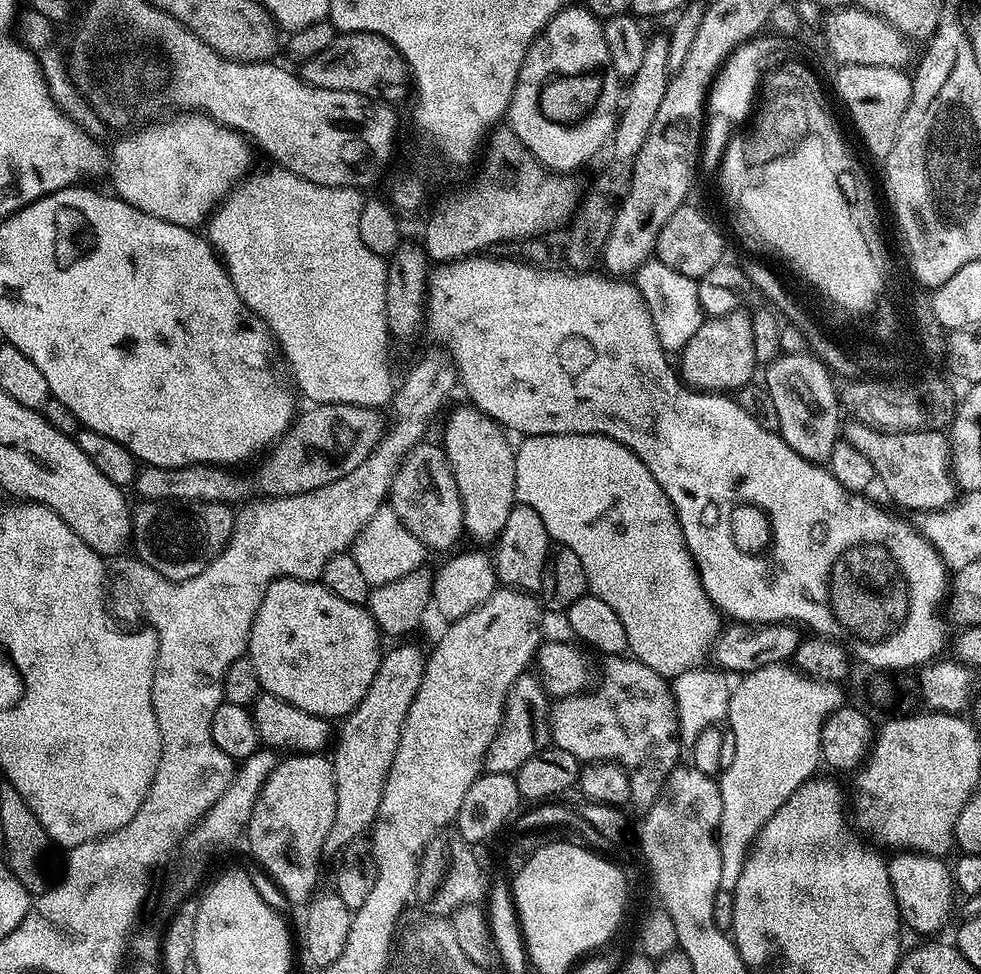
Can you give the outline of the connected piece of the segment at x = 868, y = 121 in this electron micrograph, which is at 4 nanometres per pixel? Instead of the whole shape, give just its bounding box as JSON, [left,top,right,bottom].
[835,64,912,162]

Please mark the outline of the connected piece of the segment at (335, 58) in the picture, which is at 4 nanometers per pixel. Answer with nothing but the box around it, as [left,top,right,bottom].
[302,32,410,102]

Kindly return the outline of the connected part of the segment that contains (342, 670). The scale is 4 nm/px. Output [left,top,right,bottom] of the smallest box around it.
[246,580,382,718]

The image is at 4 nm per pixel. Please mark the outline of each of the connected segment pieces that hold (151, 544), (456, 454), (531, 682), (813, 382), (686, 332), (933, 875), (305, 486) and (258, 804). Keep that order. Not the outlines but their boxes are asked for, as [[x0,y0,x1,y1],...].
[[131,500,234,580],[442,406,518,545],[484,675,550,774],[762,354,842,466],[634,258,705,353],[887,850,954,932],[256,404,386,497],[246,754,336,906]]

